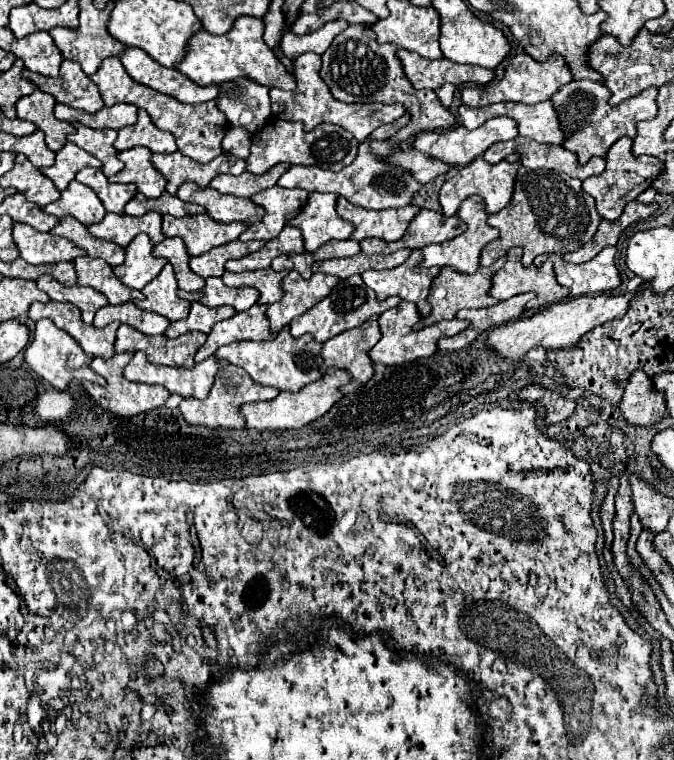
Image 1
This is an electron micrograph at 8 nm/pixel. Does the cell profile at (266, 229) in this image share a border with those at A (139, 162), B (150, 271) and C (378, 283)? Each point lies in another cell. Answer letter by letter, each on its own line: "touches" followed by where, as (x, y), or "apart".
A: apart
B: apart
C: apart

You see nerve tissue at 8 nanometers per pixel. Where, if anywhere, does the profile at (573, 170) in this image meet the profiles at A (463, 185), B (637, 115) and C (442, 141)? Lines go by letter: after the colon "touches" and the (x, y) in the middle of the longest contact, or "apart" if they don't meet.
A: touches (490, 162)
B: touches (577, 155)
C: touches (499, 141)

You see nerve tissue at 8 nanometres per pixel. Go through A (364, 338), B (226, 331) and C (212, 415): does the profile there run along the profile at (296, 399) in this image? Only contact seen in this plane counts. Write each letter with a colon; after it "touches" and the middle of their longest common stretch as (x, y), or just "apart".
A: touches (342, 368)
B: apart
C: touches (254, 402)

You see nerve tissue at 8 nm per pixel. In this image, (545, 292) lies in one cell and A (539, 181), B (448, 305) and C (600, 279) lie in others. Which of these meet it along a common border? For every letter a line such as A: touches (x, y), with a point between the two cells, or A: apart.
A: touches (521, 255)
B: touches (491, 281)
C: touches (555, 274)

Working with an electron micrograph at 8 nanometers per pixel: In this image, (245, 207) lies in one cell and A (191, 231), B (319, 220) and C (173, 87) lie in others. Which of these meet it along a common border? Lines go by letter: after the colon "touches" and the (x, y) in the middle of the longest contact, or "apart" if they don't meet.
A: touches (224, 222)
B: apart
C: apart

